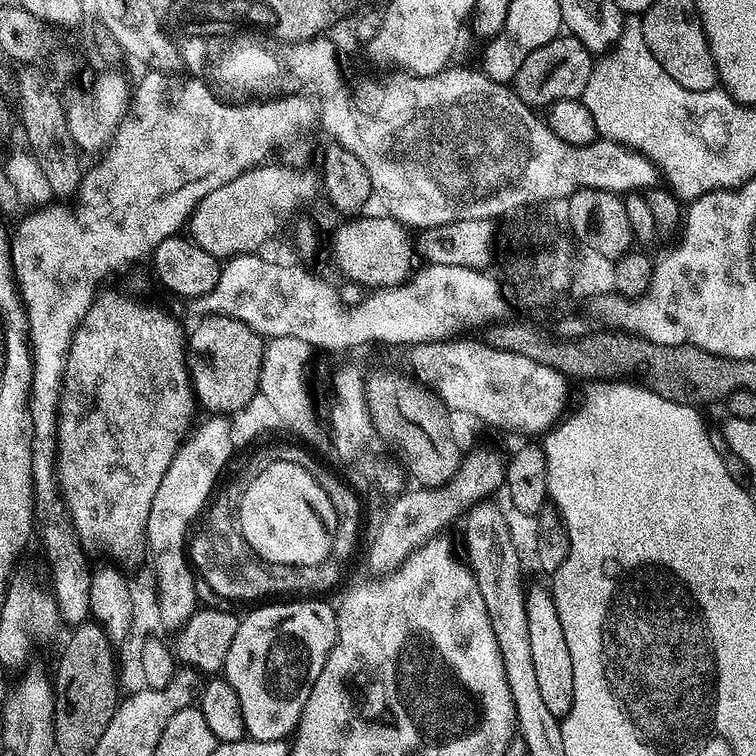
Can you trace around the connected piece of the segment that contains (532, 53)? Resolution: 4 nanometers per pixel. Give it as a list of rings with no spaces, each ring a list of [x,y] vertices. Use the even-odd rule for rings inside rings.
[[[571,34],[553,36],[545,39],[545,41],[545,44],[537,43],[531,50],[525,52],[522,67],[518,69],[514,81],[518,98],[522,98],[522,102],[526,102],[529,108],[533,110],[543,109],[545,106],[559,100],[580,100],[586,90],[586,82],[590,82],[590,74],[594,63],[593,53],[588,52],[586,46],[582,46],[582,42],[578,42],[578,38]]]

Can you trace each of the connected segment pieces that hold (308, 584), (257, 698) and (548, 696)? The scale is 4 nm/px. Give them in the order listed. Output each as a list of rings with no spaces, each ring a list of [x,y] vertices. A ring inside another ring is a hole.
[[[218,496],[215,497],[216,505],[214,500],[203,513],[202,523],[195,529],[190,540],[190,563],[199,579],[208,583],[214,595],[224,600],[260,602],[265,598],[284,598],[289,594],[328,594],[324,592],[341,583],[336,577],[336,568],[320,568],[317,564],[305,568],[298,568],[295,564],[269,564],[265,557],[258,555],[244,540],[233,501],[231,504],[226,497]]]
[[[327,599],[264,602],[241,619],[238,634],[234,634],[234,642],[230,642],[222,676],[234,686],[234,694],[238,694],[238,702],[242,702],[242,718],[249,737],[285,739],[295,733],[302,710],[336,641],[337,609],[324,600]]]
[[[536,584],[524,593],[526,630],[530,632],[530,655],[534,658],[534,675],[538,678],[538,691],[542,694],[550,714],[562,718],[570,710],[574,698],[574,666],[570,662],[570,646],[562,634],[562,622],[554,606],[554,598],[547,587]]]

